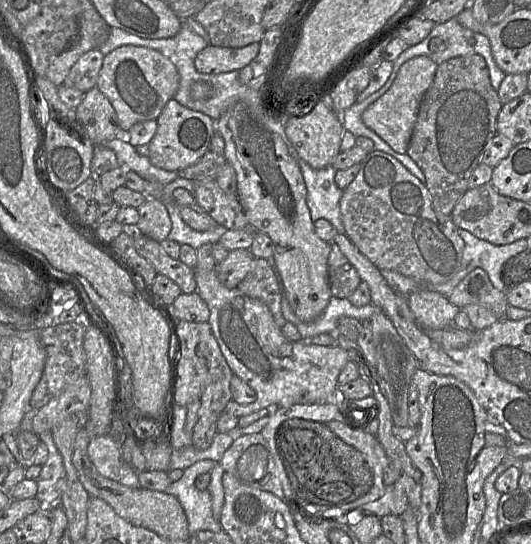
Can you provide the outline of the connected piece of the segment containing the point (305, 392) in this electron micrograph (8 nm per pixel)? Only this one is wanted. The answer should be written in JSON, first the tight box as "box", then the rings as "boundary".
{"box":[194,269,349,418],"boundary":[[[215,269],[211,271],[207,271],[207,272],[194,271],[194,276],[196,280],[196,292],[201,296],[201,298],[205,301],[205,303],[207,304],[209,308],[210,317],[209,317],[208,323],[212,329],[212,333],[215,339],[217,340],[220,346],[222,354],[224,355],[232,372],[236,376],[244,380],[256,392],[256,400],[254,403],[242,405],[242,404],[238,404],[234,400],[231,400],[226,405],[223,413],[228,413],[229,415],[240,418],[242,416],[249,415],[261,409],[288,408],[293,405],[311,405],[311,404],[317,404],[317,403],[326,403],[331,400],[339,399],[338,398],[338,386],[339,386],[338,376],[349,361],[349,355],[343,348],[341,348],[338,345],[321,346],[321,345],[315,345],[315,344],[304,342],[304,341],[290,341],[289,339],[284,337],[283,333],[281,332],[277,324],[275,323],[275,320],[269,308],[266,306],[266,304],[264,304],[262,301],[258,299],[246,296],[241,291],[239,291],[238,288],[229,289],[225,287],[219,281],[216,275]]]}

